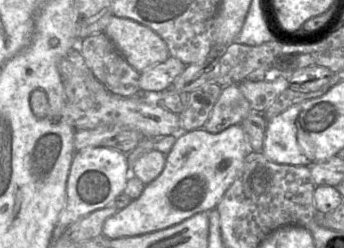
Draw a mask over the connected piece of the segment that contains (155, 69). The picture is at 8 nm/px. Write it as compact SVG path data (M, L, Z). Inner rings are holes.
M169 56L165 61L140 72L139 88L140 90L163 93L170 88L185 68L186 64L181 60Z

